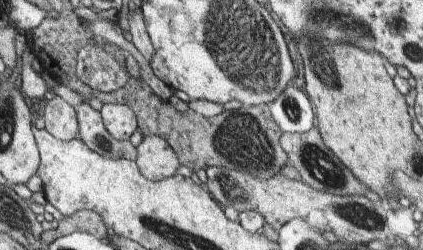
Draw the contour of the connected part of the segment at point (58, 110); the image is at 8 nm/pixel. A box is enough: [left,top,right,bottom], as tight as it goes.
[44,94,78,142]

